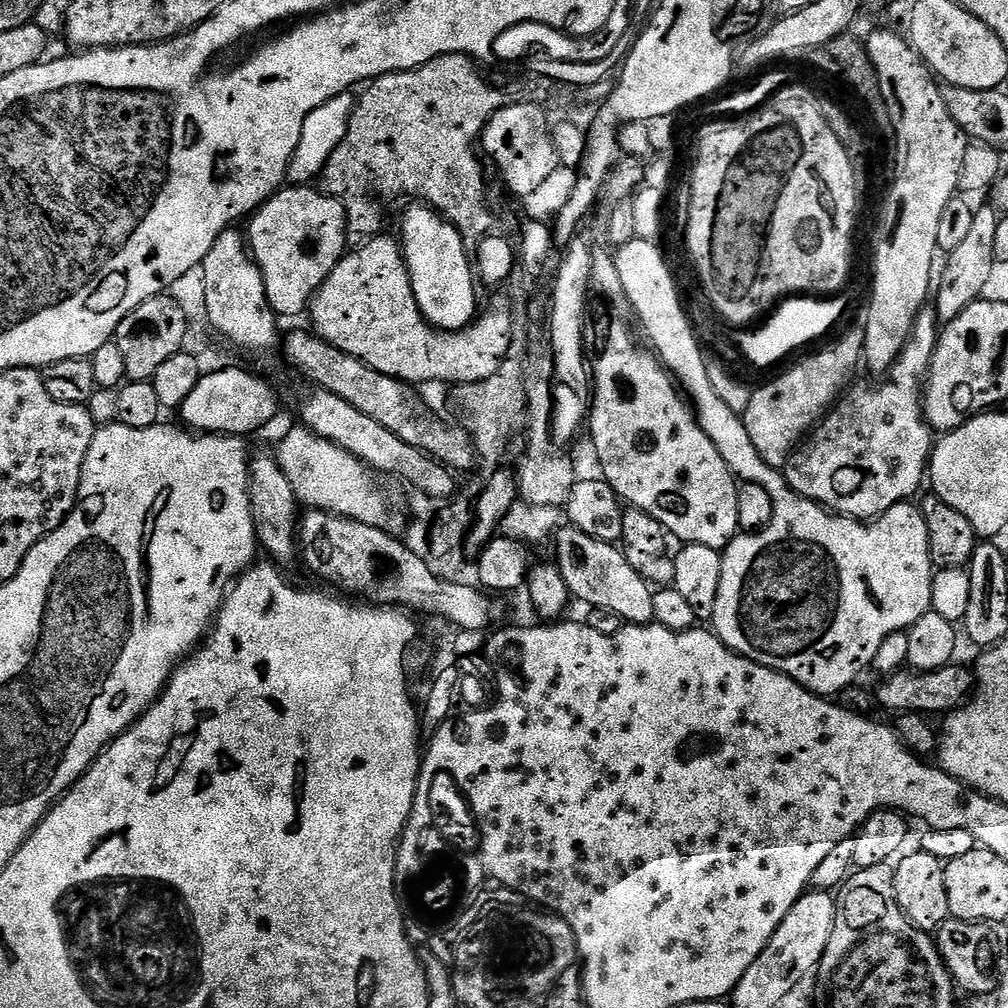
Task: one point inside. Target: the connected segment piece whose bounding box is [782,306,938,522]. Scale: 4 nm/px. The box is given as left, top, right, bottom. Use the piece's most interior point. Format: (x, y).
(870, 452)

